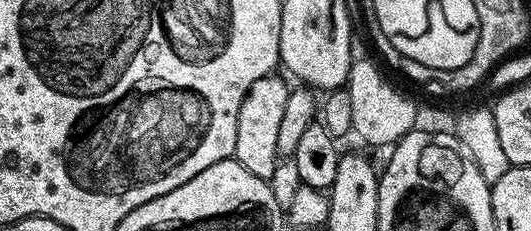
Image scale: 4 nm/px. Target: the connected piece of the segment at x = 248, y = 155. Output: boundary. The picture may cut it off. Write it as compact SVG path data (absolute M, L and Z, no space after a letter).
M272 74L265 78L257 78L257 82L249 86L241 102L241 110L237 118L237 146L233 159L241 166L245 166L249 174L257 174L257 178L265 181L270 181L281 156L277 148L277 133L291 91L292 89L279 77L279 74Z

